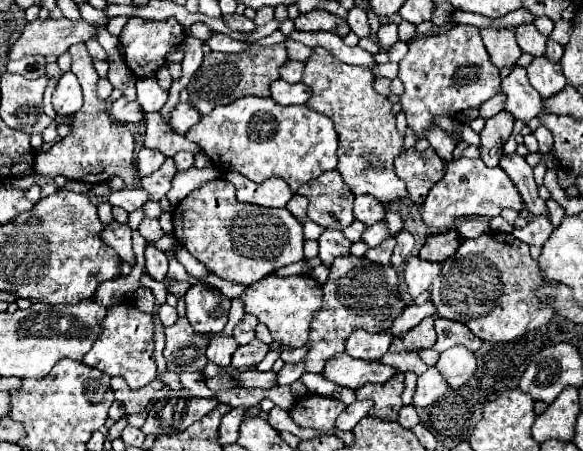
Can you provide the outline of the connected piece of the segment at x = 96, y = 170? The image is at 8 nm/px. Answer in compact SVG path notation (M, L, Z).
M83 43L73 45L69 49L69 55L73 57L73 67L71 71L79 79L79 85L83 87L83 97L85 103L77 111L75 121L73 121L73 133L65 139L61 139L57 145L51 147L47 153L37 153L35 155L35 171L39 175L45 175L49 179L55 179L57 175L63 175L67 179L83 181L89 185L95 183L105 183L113 177L121 177L125 185L135 185L137 183L137 167L135 167L135 139L133 133L119 121L113 121L109 117L107 103L97 97L97 81L99 75L93 67L93 59L87 53L87 47Z

